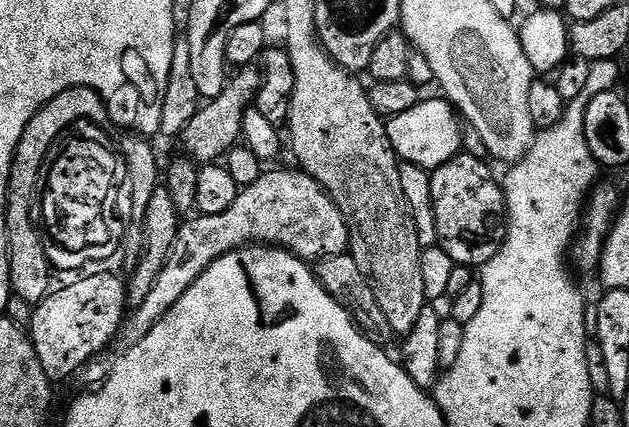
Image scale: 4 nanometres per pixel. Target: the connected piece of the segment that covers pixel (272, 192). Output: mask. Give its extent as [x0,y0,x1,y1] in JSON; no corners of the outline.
[119,168,349,348]

